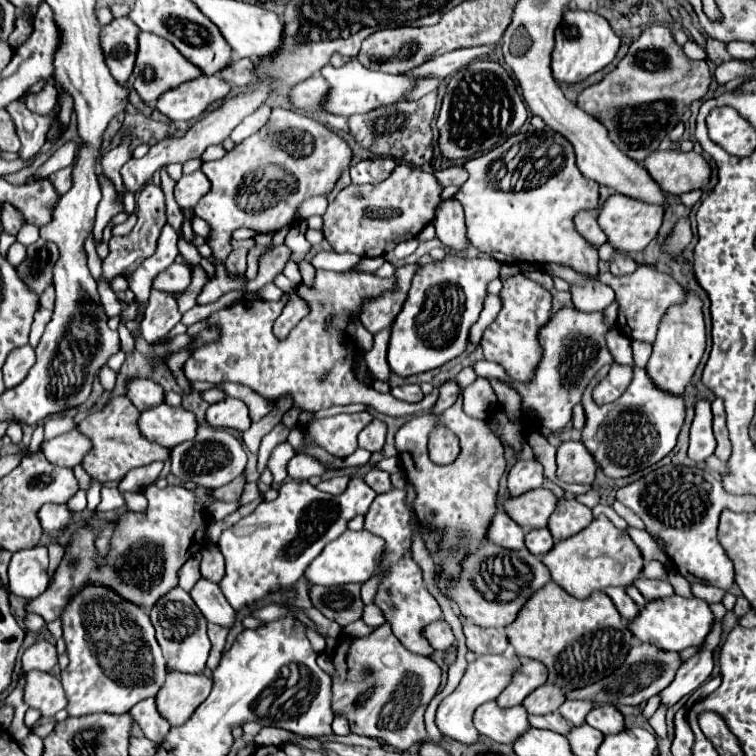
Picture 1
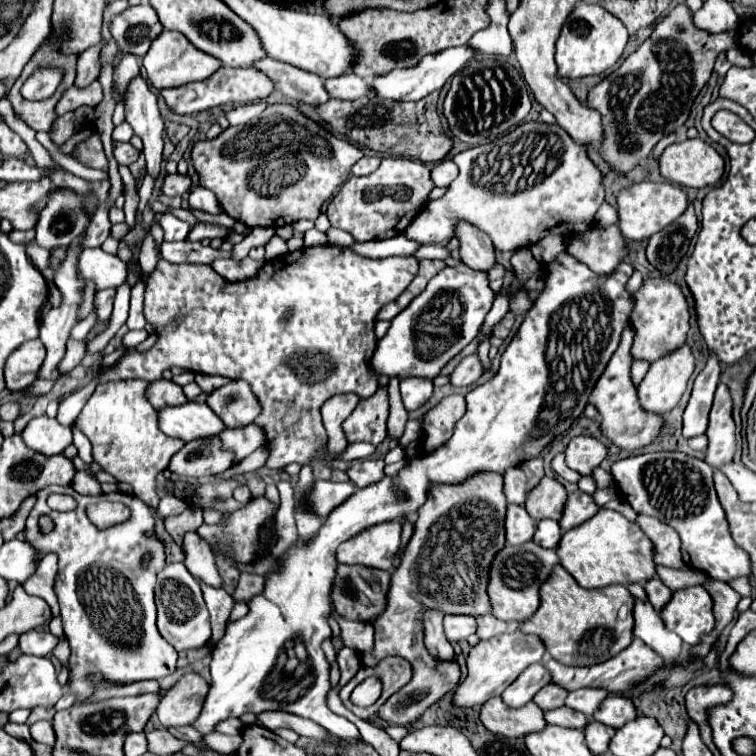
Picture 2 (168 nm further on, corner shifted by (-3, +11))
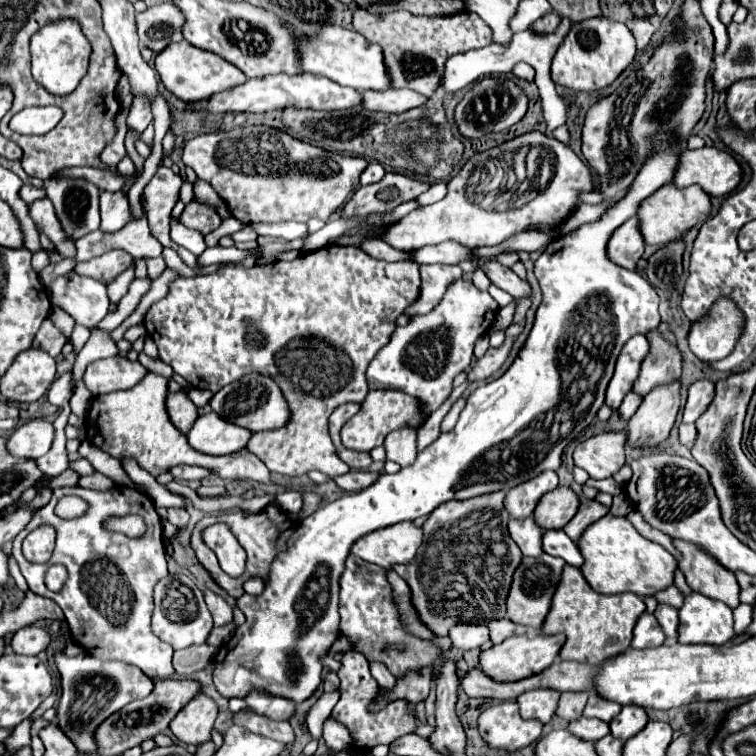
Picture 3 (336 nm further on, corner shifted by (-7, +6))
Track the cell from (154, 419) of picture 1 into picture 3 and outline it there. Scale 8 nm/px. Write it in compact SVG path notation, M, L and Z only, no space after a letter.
M214 411L198 415L192 429L186 433L186 439L192 449L208 455L228 455L246 447L250 431L238 425L232 425L218 417Z

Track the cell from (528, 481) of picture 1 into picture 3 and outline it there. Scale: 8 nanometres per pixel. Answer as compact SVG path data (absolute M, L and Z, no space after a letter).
M544 471L538 477L532 477L530 481L524 481L522 485L508 491L504 499L504 507L512 517L530 517L538 499L558 487L558 477L554 471Z

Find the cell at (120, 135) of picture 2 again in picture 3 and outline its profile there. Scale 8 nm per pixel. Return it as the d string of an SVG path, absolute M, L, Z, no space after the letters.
M134 97L126 123L128 123L128 129L136 131L138 135L152 123L152 113L150 113L150 107L144 97Z

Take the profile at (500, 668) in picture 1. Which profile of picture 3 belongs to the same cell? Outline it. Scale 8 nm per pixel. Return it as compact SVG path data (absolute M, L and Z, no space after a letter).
M540 633L514 635L510 639L504 639L498 645L492 645L490 649L482 651L480 653L480 669L490 679L494 679L498 683L520 681L520 679L526 679L530 675L542 673L546 667L550 667L562 645L564 645L564 635L550 635L550 637L544 637Z

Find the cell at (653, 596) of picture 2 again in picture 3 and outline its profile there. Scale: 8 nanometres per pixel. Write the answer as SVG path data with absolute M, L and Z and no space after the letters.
M658 603L656 611L654 611L658 623L662 625L664 633L668 639L676 639L678 637L678 609L674 609L672 605L666 605L666 603Z

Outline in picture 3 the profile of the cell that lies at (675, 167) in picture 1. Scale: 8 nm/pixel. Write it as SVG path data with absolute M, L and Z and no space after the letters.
M702 147L686 149L680 153L672 183L676 187L700 185L710 197L724 197L736 189L740 179L740 165L728 151Z

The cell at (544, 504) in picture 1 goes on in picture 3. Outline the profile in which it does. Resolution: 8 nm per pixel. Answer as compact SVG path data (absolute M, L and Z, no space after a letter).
M556 487L546 493L534 509L534 519L542 529L562 529L578 511L578 497L568 487Z

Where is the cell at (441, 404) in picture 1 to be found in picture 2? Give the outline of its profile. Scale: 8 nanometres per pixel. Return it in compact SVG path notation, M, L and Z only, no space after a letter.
M472 354L472 356L466 356L458 366L456 370L452 372L452 386L472 386L478 382L478 378L484 374L484 368L482 368L482 362L478 358L478 354Z

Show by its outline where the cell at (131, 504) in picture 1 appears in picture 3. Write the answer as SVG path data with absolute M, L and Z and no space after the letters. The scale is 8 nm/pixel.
M204 589L204 599L214 617L214 625L226 625L232 621L232 607L220 595L210 589Z

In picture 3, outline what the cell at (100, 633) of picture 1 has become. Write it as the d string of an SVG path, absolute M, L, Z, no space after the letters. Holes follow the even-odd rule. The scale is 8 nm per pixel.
M80 487L56 489L50 503L38 509L26 529L18 533L14 539L12 555L20 565L29 590L56 601L62 607L72 639L88 655L100 661L120 661L134 665L152 681L168 679L174 675L174 649L158 639L150 627L154 613L154 585L168 575L168 569L162 541L162 521L146 493L130 487L112 487L106 493ZM64 495L82 497L88 503L88 511L70 521L56 517L54 505ZM130 514L140 515L148 527L142 539L132 539L122 533L110 533L104 529L104 521L109 517ZM38 525L52 525L58 533L54 555L46 563L30 563L22 555L24 537ZM57 563L62 563L68 569L68 581L64 583L62 591L52 592L45 586L44 578L48 568Z

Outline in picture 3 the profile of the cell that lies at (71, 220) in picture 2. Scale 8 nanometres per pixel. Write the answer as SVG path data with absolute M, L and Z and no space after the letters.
M46 179L44 189L46 189L48 199L54 203L56 217L68 239L78 241L80 237L100 227L100 205L98 205L100 191L92 183L86 183L82 179L70 179L70 181L68 179Z

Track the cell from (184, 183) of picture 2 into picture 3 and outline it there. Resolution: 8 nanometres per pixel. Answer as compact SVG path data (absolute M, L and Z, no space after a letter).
M160 167L144 189L144 207L148 211L148 223L150 223L152 235L164 247L172 247L188 267L199 268L196 255L192 255L190 251L176 245L168 235L170 233L168 217L170 217L172 207L180 199L180 185L182 185L180 175L176 175L168 167Z

